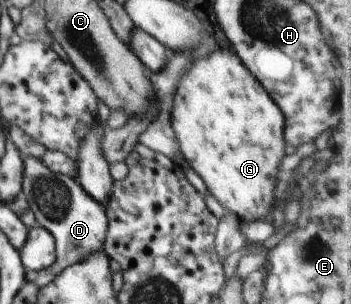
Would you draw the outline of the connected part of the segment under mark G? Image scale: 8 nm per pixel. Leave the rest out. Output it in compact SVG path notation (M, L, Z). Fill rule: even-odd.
M218 47L216 52L190 63L192 68L182 76L170 110L171 126L176 134L179 150L190 168L202 178L208 192L238 220L255 222L274 210L275 190L279 166L286 156L284 146L284 115L270 98L266 89L248 72L233 50Z

